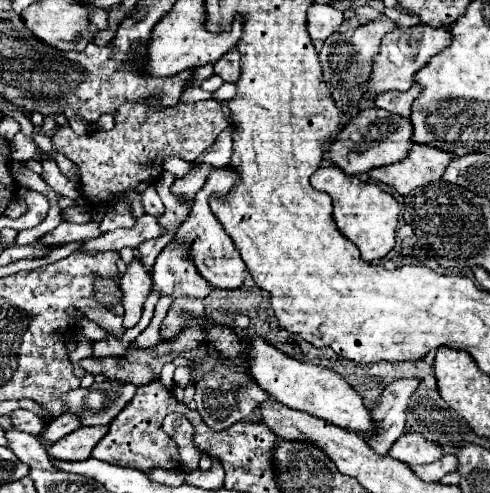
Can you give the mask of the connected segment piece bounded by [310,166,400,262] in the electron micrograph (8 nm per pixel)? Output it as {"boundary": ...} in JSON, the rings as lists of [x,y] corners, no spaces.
{"boundary":[[[322,166],[318,168],[312,178],[312,186],[320,192],[326,192],[334,200],[334,212],[332,218],[336,222],[336,228],[342,236],[346,236],[362,254],[362,260],[376,262],[384,258],[394,248],[396,238],[396,226],[398,226],[398,214],[400,204],[394,200],[392,194],[380,190],[376,184],[364,182],[358,176],[346,176],[338,166]]]}

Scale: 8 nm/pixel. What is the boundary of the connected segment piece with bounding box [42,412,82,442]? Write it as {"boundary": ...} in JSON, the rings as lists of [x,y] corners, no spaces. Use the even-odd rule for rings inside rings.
{"boundary":[[[66,412],[66,414],[62,414],[60,418],[52,420],[42,436],[44,436],[46,440],[50,440],[50,442],[56,442],[56,440],[68,436],[70,432],[78,430],[80,426],[82,426],[82,424],[80,424],[80,418],[78,418],[78,416],[72,416],[70,412]]]}

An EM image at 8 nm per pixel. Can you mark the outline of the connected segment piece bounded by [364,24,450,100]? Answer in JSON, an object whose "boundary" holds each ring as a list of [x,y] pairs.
{"boundary":[[[418,24],[412,28],[394,28],[392,32],[388,32],[382,38],[382,46],[380,46],[380,52],[376,54],[376,60],[372,66],[372,76],[368,78],[364,98],[374,100],[378,94],[390,92],[390,90],[406,92],[414,84],[416,70],[420,70],[424,64],[428,64],[428,60],[436,52],[446,48],[448,44],[450,44],[448,28],[432,28],[432,26],[424,26],[424,24]]]}

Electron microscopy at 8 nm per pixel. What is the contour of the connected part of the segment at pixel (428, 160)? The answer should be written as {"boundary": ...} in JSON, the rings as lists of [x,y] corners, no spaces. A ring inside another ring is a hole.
{"boundary":[[[412,144],[408,156],[398,164],[374,168],[368,176],[376,182],[384,182],[398,194],[410,194],[414,188],[436,182],[442,178],[448,162],[454,156],[432,146]]]}

